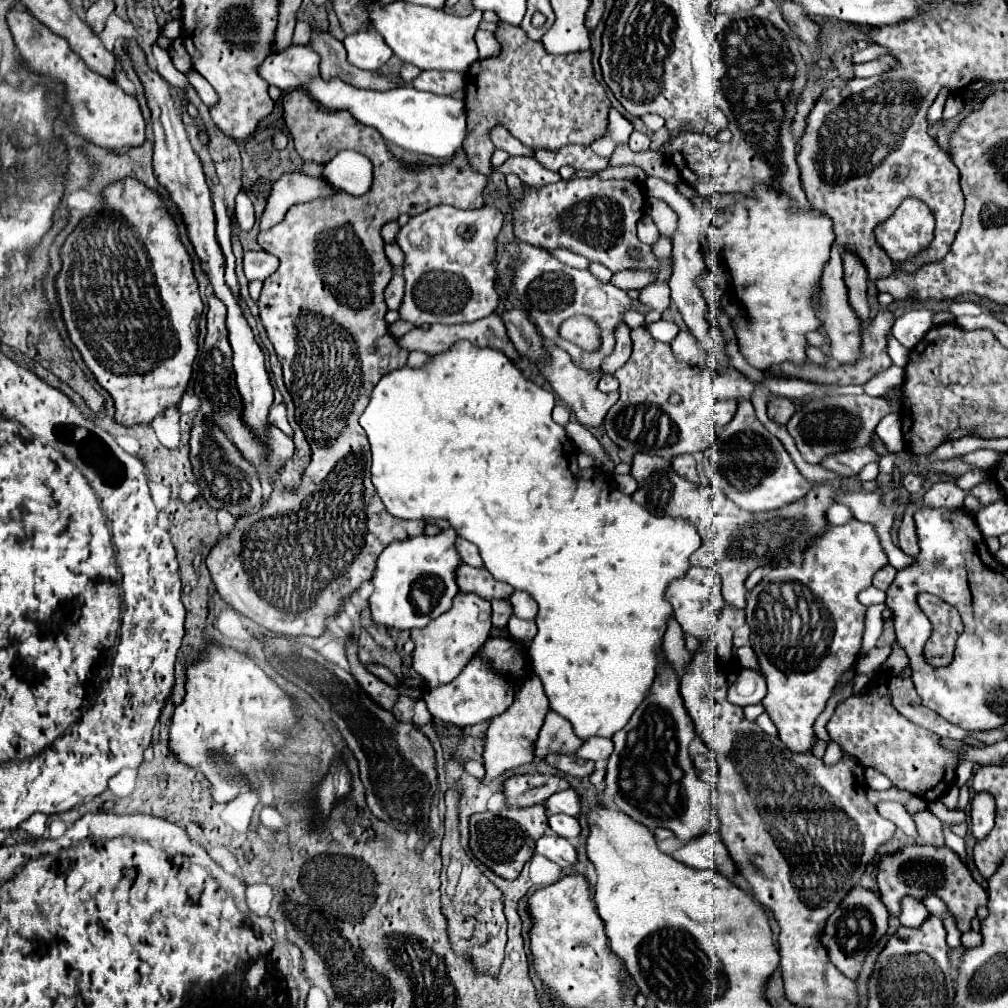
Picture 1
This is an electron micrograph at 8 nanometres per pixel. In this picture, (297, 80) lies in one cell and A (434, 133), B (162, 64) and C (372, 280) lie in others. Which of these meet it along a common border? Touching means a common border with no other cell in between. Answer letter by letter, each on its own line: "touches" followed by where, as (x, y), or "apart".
A: touches (309, 80)
B: apart
C: touches (292, 89)

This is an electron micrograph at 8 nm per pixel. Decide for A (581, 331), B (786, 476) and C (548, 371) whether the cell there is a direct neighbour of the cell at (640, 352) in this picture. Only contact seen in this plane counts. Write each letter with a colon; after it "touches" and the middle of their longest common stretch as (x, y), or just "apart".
A: apart
B: touches (712, 442)
C: touches (609, 408)

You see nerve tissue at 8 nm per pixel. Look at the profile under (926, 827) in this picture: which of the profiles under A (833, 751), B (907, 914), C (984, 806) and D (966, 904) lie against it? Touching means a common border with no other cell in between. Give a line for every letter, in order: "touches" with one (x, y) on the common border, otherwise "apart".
A: apart
B: apart
C: apart
D: touches (930, 845)

